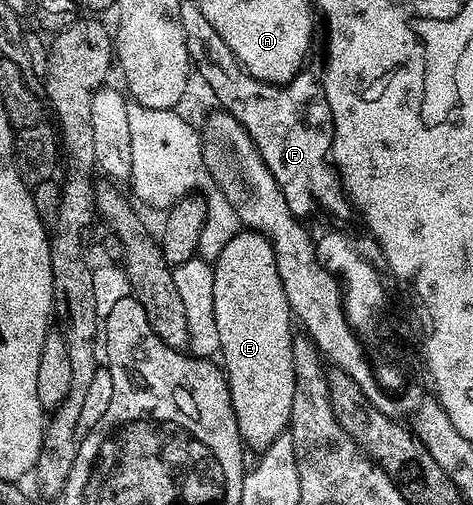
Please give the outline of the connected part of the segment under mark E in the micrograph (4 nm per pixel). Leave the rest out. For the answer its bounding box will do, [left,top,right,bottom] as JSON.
[212,231,295,451]

